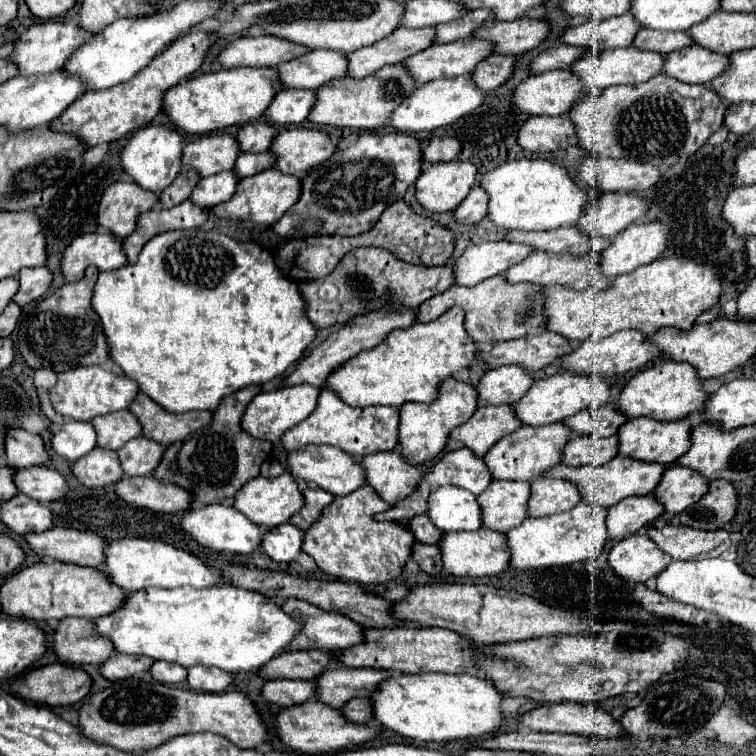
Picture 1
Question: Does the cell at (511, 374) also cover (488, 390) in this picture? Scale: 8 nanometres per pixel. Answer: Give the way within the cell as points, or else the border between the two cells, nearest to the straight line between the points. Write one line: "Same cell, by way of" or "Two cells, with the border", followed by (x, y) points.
Same cell, by way of (489, 387)

